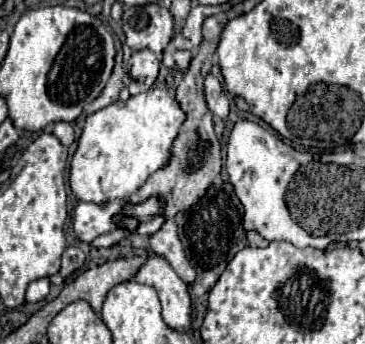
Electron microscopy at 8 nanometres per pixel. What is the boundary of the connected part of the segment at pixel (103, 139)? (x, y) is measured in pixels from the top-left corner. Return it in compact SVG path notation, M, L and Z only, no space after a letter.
M149 89L147 93L139 93L129 97L127 101L115 101L91 115L87 115L83 133L77 143L77 151L71 159L69 187L77 195L79 201L89 203L107 203L111 199L129 199L151 173L163 167L169 159L171 143L175 141L181 123L185 121L185 113L177 107L177 101L169 95L167 89Z

